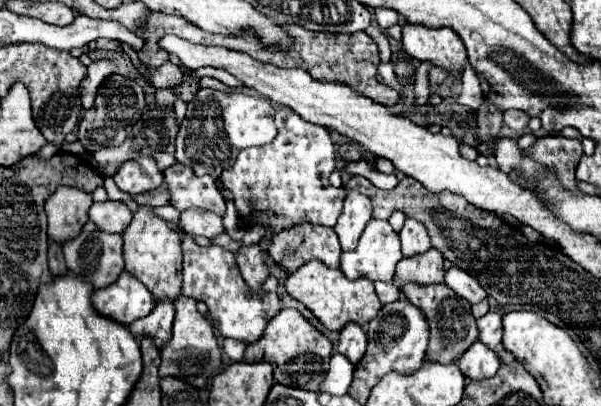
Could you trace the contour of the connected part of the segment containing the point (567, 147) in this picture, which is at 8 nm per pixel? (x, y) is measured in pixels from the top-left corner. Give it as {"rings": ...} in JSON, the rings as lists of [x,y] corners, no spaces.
{"rings":[[[547,134],[529,146],[525,150],[525,156],[533,156],[533,160],[537,160],[537,164],[545,164],[545,168],[553,168],[553,172],[557,172],[557,180],[561,180],[569,192],[579,192],[575,168],[583,156],[581,140]]]}

